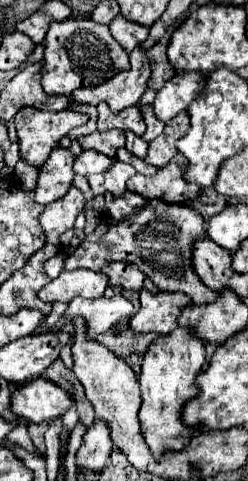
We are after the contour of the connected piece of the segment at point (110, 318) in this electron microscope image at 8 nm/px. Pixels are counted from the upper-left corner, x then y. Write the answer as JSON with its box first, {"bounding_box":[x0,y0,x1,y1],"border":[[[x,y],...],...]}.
{"bounding_box":[66,294,134,338],"border":[[[122,294],[112,296],[112,298],[102,296],[96,300],[74,298],[66,308],[68,318],[82,316],[86,320],[88,336],[92,336],[92,338],[110,330],[122,318],[130,318],[132,312],[134,312],[132,302],[128,298],[124,298]]]}

